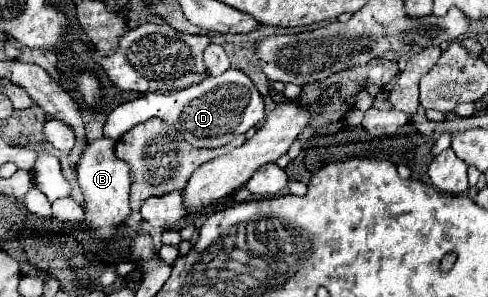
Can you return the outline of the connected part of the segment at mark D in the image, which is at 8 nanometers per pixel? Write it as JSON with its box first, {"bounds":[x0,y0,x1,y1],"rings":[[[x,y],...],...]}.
{"bounds":[104,68,264,148],"rings":[[[230,68],[222,76],[206,78],[190,88],[166,94],[162,92],[144,94],[132,102],[114,108],[106,120],[104,136],[110,140],[118,140],[130,128],[150,118],[160,118],[172,124],[182,134],[182,138],[194,148],[210,148],[210,140],[232,138],[244,134],[252,126],[258,126],[264,120],[264,102],[252,80],[244,72]]]}

